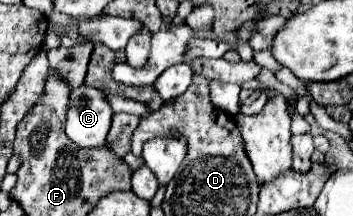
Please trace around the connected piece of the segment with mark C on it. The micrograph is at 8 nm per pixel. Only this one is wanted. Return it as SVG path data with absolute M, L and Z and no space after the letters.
M82 84L72 90L68 104L66 136L84 148L106 146L112 118L112 106L106 94L94 86Z

